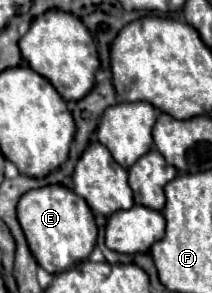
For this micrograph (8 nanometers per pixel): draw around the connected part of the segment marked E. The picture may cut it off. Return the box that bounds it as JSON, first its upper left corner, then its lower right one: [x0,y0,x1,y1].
[18,186,98,274]

